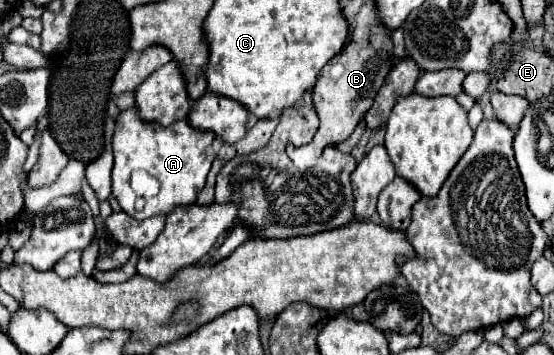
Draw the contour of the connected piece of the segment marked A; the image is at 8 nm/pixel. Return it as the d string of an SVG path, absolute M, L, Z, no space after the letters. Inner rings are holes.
M135 106L121 110L111 140L115 156L113 196L119 206L135 220L145 220L157 214L169 214L175 206L193 204L205 186L215 158L207 156L213 138L213 132L197 130L187 120L163 126L143 120Z

